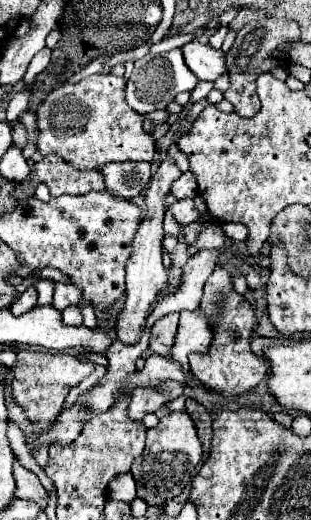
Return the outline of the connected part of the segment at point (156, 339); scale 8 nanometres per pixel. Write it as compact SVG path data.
M167 314L165 318L159 318L159 320L153 324L149 348L151 348L155 354L165 354L165 356L169 356L171 346L173 346L173 340L175 340L177 324L179 324L179 314Z

